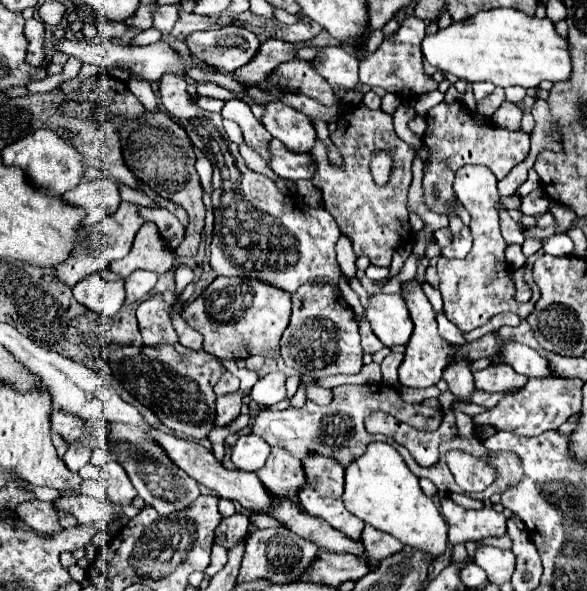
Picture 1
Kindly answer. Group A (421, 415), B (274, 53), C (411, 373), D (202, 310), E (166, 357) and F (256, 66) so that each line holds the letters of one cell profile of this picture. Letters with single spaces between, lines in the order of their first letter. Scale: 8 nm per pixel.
A
B F
C
D
E

